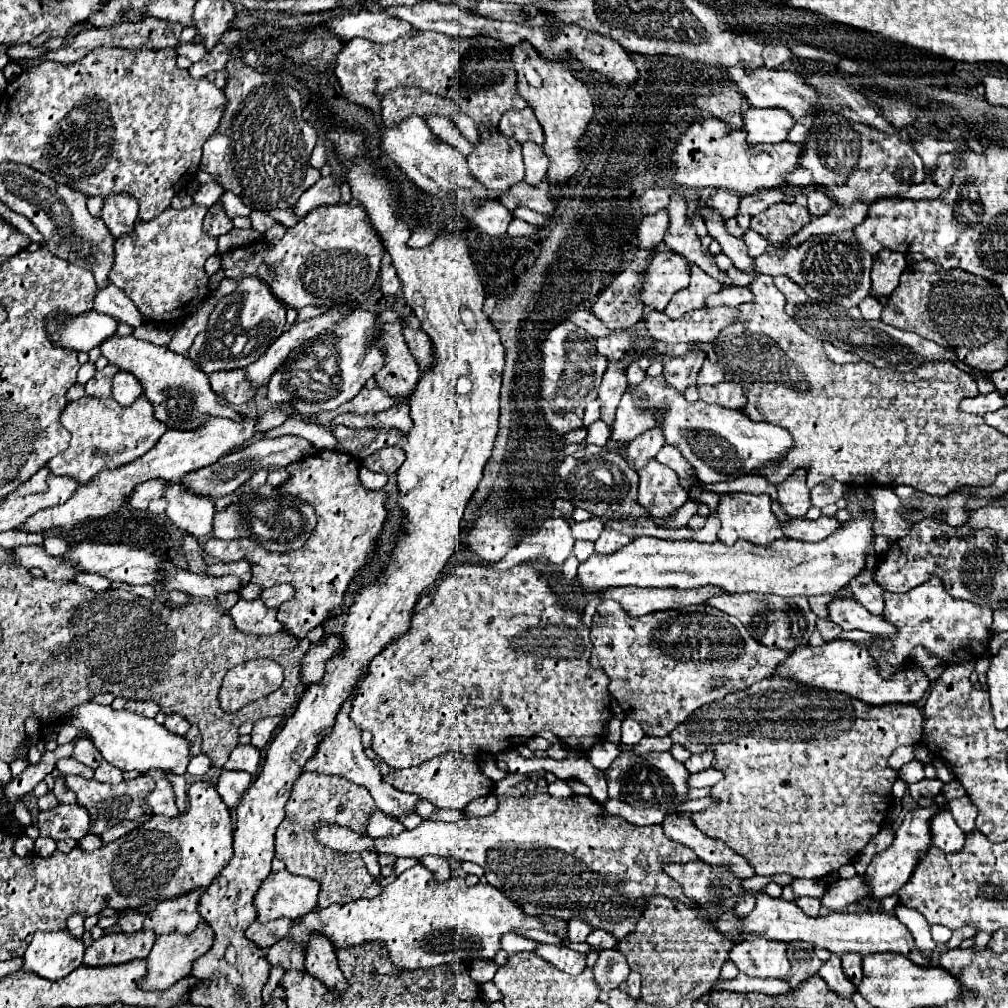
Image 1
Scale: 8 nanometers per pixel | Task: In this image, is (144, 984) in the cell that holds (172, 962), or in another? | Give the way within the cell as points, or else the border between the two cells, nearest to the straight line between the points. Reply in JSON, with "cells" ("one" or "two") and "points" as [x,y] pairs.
{"cells":"one","points":[[168,975]]}

